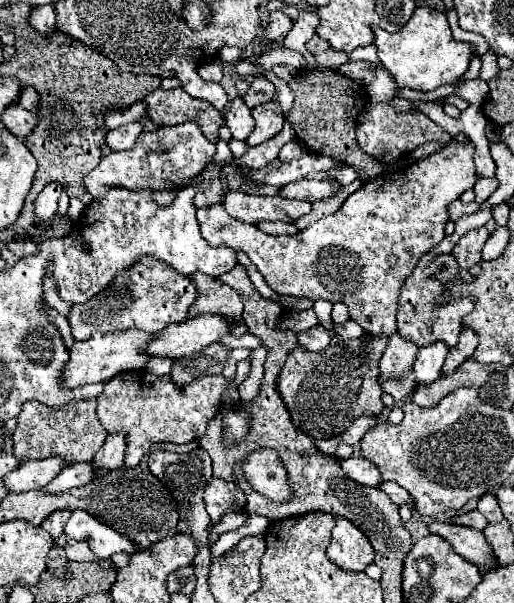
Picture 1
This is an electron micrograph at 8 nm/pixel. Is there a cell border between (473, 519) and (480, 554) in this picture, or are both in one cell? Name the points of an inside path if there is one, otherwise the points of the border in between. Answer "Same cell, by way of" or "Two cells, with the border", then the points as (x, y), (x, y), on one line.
Two cells, with the border (449, 522), (450, 524), (460, 525), (463, 527), (475, 528), (475, 531), (483, 531)

